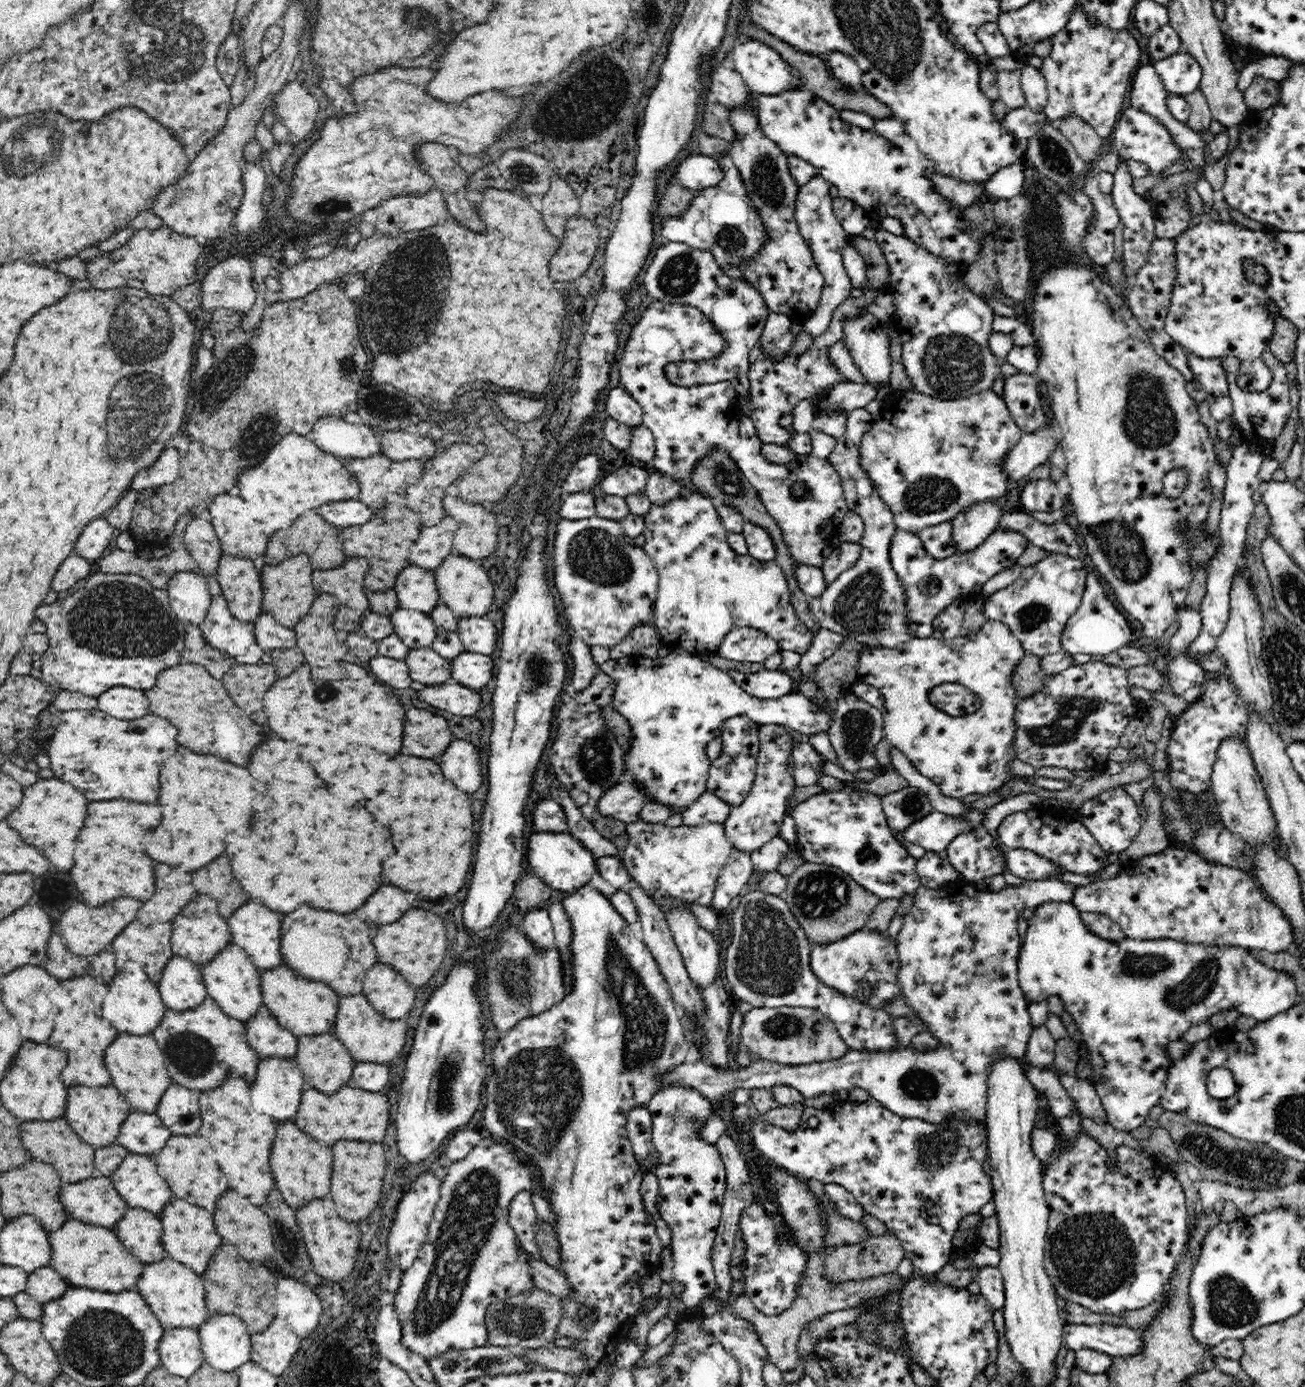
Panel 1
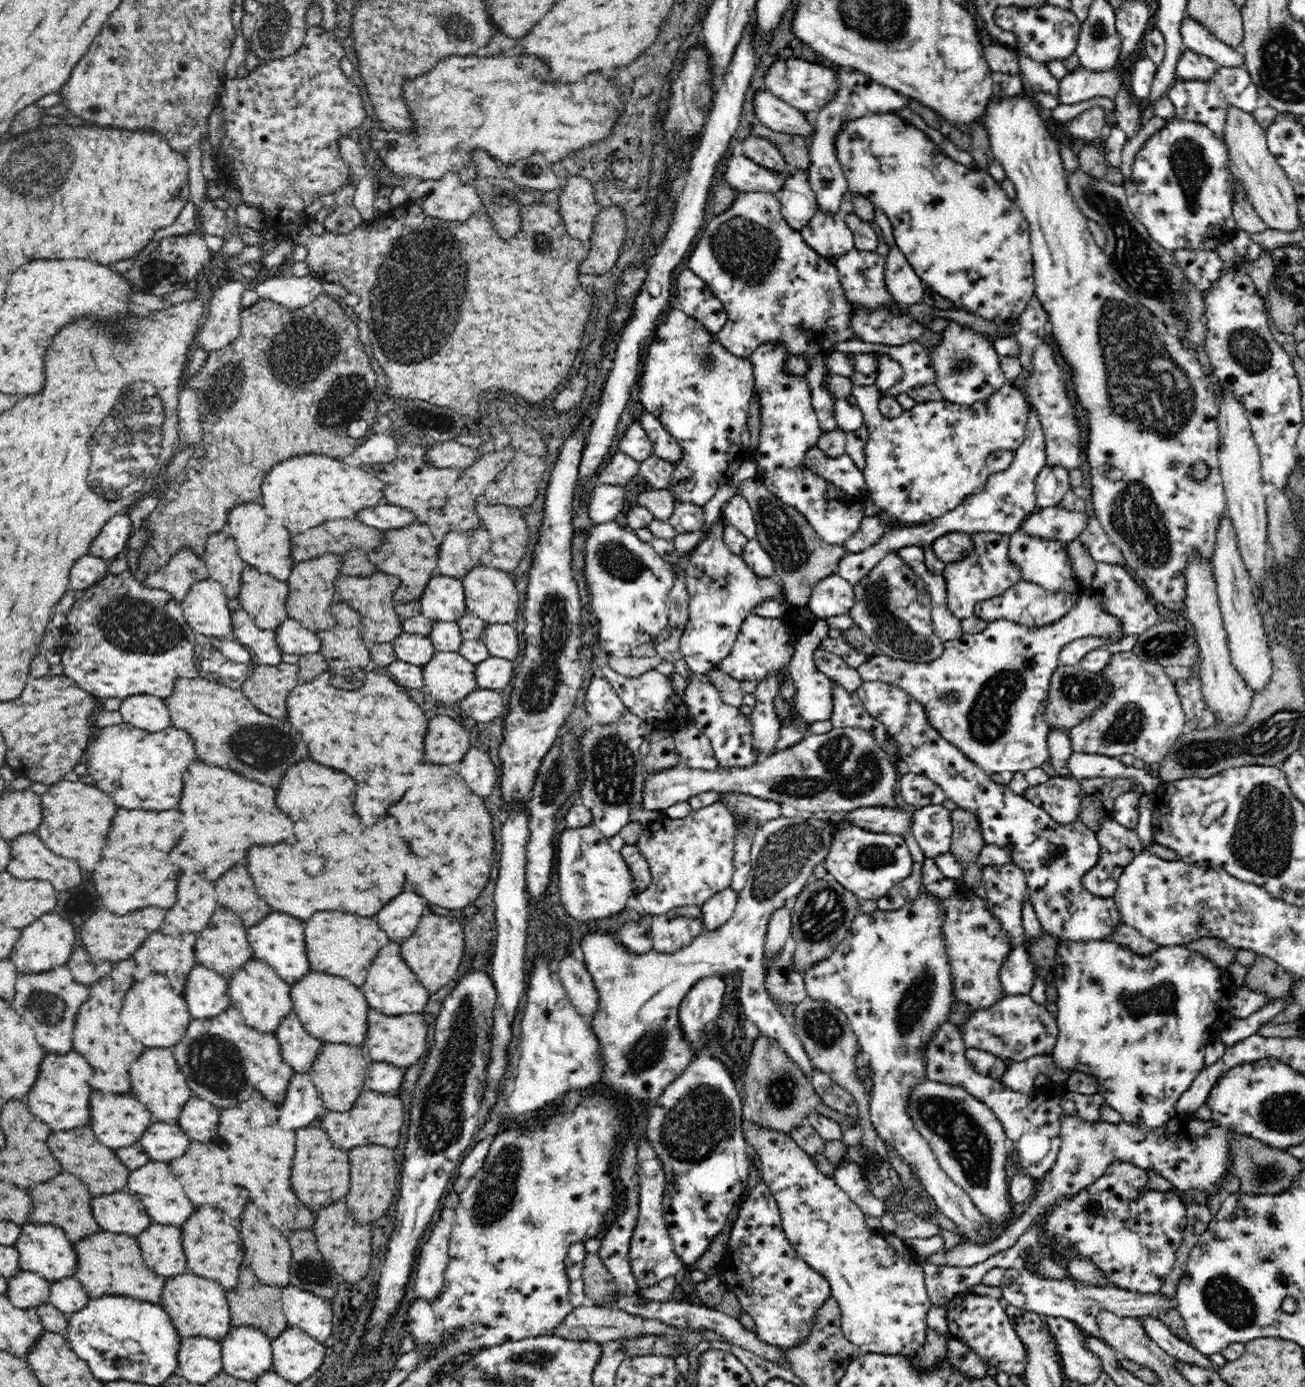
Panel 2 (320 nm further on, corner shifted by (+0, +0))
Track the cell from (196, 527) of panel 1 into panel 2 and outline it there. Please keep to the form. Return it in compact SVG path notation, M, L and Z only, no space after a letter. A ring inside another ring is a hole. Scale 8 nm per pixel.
M221 531L213 533L206 540L205 554L202 557L209 578L222 586L230 600L238 598L242 572L245 570L246 563L238 554L234 538L227 531Z

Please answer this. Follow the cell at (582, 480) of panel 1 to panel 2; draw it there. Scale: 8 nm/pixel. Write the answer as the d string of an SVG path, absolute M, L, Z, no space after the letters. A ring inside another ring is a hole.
M618 450L609 456L608 463L602 464L602 468L596 474L594 482L600 485L613 484L624 487L632 481L634 476L638 476L639 470L637 460Z

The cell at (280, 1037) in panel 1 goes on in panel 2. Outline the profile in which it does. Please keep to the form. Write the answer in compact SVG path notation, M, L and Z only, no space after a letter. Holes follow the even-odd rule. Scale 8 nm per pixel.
M294 1012L283 1019L274 1034L283 1061L295 1072L308 1073L324 1042L308 1034Z

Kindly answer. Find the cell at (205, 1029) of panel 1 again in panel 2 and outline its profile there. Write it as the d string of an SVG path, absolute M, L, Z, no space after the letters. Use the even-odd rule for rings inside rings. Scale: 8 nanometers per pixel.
M231 1005L212 1019L192 1019L186 1032L173 1047L174 1059L186 1075L193 1095L220 1106L238 1106L254 1092L280 1103L295 1070L282 1059L274 1033L256 1031L247 1026L243 1014Z

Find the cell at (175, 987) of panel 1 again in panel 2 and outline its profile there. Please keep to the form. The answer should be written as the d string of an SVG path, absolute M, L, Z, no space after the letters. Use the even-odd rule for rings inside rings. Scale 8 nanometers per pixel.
M198 963L187 975L183 988L183 999L191 1019L212 1019L231 1006L227 978Z

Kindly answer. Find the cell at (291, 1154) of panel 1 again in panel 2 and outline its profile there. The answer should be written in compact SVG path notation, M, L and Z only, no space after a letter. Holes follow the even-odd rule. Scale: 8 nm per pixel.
M322 1128L298 1130L296 1156L294 1156L294 1168L290 1180L292 1180L292 1188L296 1190L296 1196L312 1210L320 1210L330 1202L346 1198L346 1190L350 1188L350 1164L346 1158L346 1150L334 1148Z

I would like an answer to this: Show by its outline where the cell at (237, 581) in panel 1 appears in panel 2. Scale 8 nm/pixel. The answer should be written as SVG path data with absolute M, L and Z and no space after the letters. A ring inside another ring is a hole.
M245 564L238 592L239 606L254 619L256 625L264 630L276 631L276 628L289 618L286 612L287 582L278 581L268 574L261 574L256 568Z

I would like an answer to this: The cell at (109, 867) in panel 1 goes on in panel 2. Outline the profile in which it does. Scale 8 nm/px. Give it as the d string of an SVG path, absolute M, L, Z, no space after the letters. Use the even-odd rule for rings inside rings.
M118 808L112 828L108 832L108 840L104 844L102 862L96 864L92 876L92 882L96 884L96 890L106 910L114 912L115 915L124 915L142 906L174 906L180 868L172 866L168 862L168 856L182 836L182 830L178 830L178 810L146 812Z

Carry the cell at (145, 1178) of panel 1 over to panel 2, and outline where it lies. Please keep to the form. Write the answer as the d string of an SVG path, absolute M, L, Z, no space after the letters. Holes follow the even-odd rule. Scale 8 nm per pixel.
M150 1162L150 1164L142 1166L140 1170L131 1171L125 1190L146 1206L147 1216L154 1220L153 1223L182 1226L183 1222L186 1222L186 1218L190 1218L190 1214L194 1212L192 1202L186 1198L186 1192L182 1190L180 1182L174 1178L174 1174L165 1162Z

